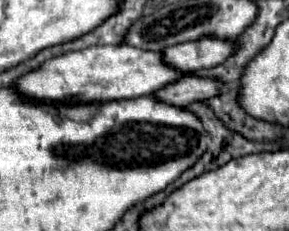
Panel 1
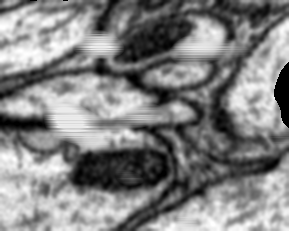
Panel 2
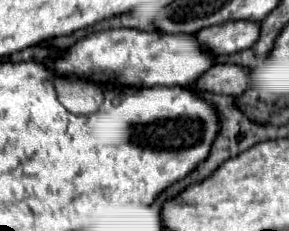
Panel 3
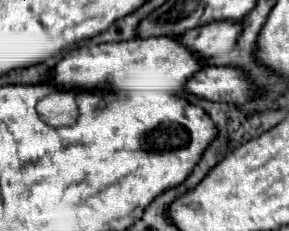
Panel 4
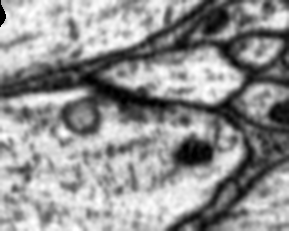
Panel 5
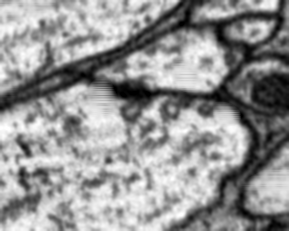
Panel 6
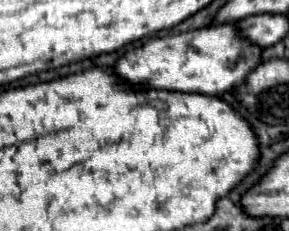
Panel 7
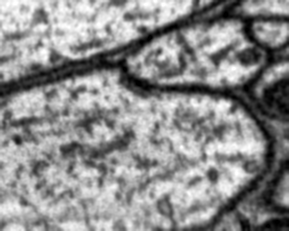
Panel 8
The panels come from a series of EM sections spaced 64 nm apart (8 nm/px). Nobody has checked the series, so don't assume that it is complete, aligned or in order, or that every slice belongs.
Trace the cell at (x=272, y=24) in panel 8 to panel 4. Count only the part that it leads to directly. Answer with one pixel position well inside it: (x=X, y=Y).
(x=218, y=38)

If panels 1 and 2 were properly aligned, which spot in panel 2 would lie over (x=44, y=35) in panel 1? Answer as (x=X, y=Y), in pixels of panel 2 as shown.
(x=5, y=62)

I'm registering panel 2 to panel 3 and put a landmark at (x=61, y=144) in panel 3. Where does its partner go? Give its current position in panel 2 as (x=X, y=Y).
(x=28, y=185)

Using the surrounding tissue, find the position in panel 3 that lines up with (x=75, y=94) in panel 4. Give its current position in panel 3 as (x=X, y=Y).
(x=99, y=82)

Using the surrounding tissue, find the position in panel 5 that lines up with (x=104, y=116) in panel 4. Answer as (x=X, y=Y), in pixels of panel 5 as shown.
(x=128, y=126)

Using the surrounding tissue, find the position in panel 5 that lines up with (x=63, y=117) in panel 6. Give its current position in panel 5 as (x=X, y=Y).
(x=73, y=110)

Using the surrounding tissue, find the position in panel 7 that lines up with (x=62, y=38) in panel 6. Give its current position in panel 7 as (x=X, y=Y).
(x=62, y=32)

